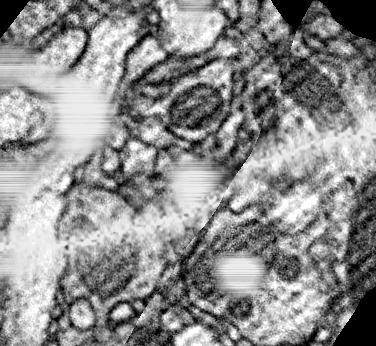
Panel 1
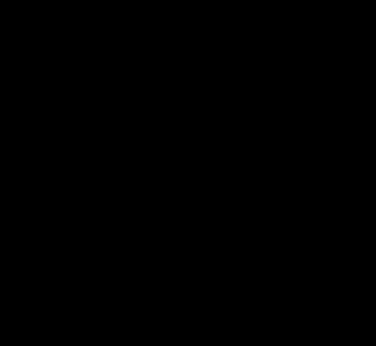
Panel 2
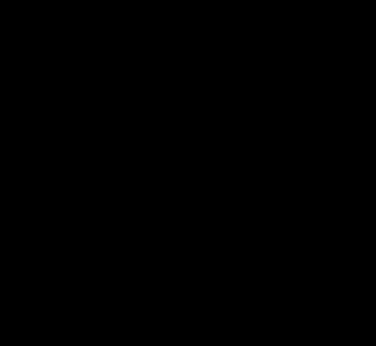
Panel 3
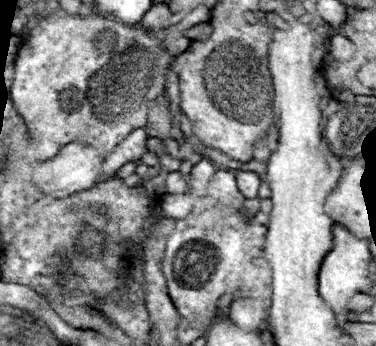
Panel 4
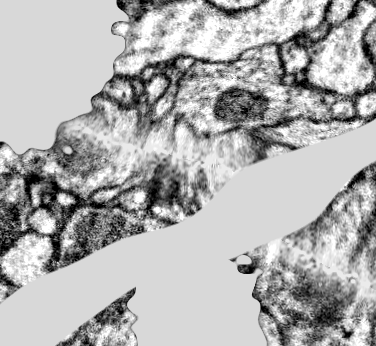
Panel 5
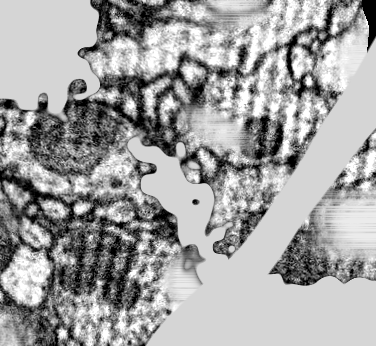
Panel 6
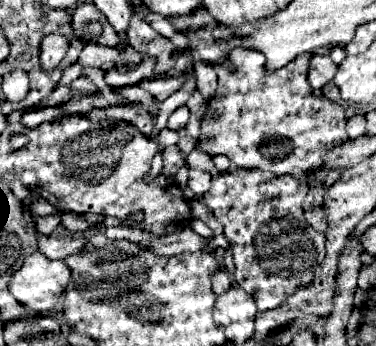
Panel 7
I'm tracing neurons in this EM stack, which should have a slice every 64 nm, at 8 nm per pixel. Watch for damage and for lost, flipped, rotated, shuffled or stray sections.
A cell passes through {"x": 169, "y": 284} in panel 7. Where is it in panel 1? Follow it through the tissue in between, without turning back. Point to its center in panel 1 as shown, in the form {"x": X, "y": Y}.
{"x": 267, "y": 286}

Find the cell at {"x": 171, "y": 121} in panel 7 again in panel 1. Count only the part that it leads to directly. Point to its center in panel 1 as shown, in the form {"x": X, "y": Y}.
{"x": 111, "y": 158}

